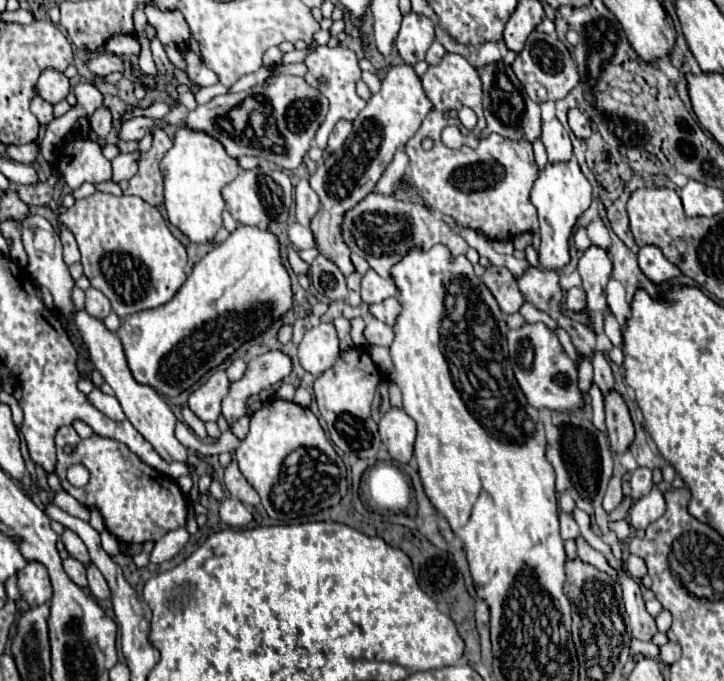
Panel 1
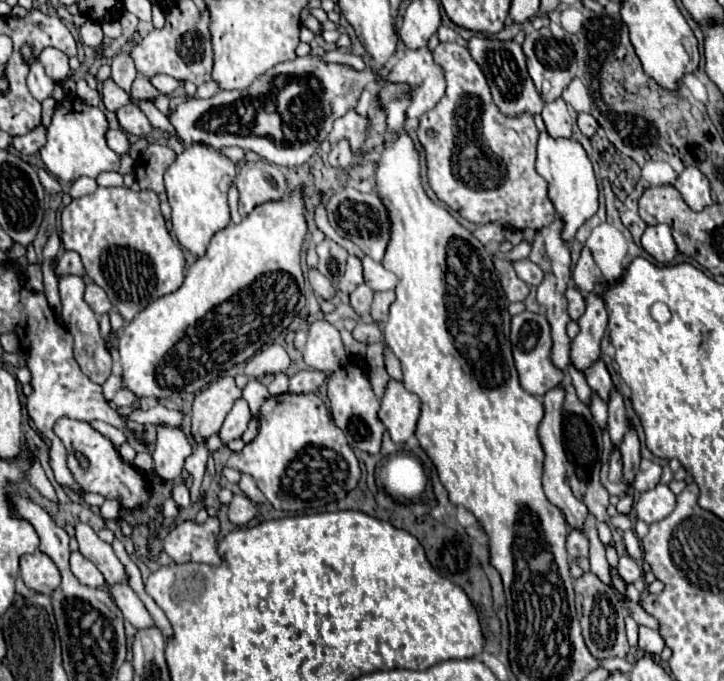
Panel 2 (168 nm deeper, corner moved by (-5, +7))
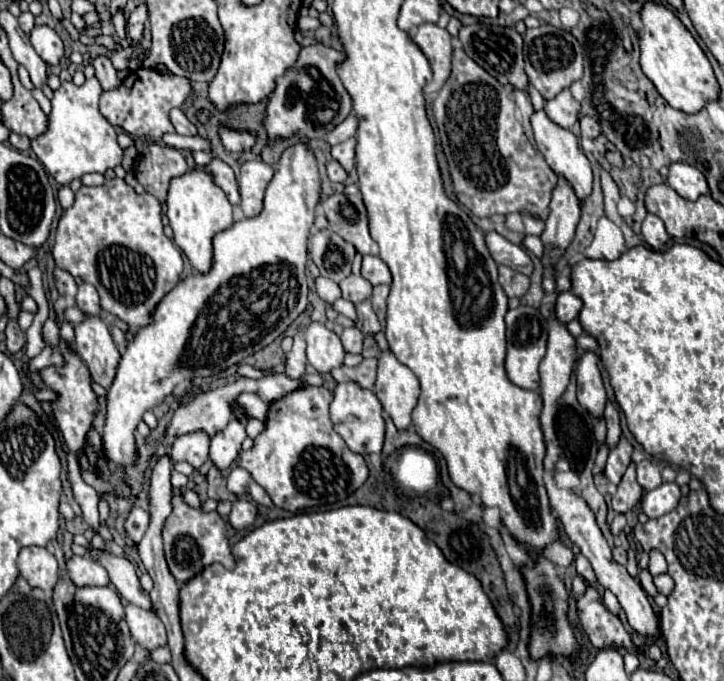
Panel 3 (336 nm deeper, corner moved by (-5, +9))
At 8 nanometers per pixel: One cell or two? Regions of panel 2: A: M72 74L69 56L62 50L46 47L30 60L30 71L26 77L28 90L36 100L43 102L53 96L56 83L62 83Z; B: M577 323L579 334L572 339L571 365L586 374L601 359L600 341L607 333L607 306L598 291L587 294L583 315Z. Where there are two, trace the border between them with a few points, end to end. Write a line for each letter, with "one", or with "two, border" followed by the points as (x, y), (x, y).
A: two, border (34, 59), (45, 71), (57, 82)
B: one

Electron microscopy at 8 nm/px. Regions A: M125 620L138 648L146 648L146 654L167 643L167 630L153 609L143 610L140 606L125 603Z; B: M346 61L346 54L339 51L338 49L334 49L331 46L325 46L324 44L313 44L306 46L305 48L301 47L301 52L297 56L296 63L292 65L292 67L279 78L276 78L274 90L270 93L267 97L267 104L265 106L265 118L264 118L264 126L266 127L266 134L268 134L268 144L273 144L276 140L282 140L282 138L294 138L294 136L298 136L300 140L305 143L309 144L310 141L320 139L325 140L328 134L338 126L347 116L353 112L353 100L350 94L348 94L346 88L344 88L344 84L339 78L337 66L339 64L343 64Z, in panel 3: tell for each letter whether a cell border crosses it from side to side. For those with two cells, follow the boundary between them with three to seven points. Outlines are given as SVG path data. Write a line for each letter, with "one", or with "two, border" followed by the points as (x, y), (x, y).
A: one
B: one

